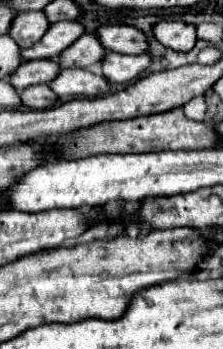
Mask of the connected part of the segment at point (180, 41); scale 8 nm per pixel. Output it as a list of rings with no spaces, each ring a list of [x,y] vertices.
[[[159,22],[153,26],[155,38],[173,50],[189,52],[197,42],[197,28],[185,22]]]

